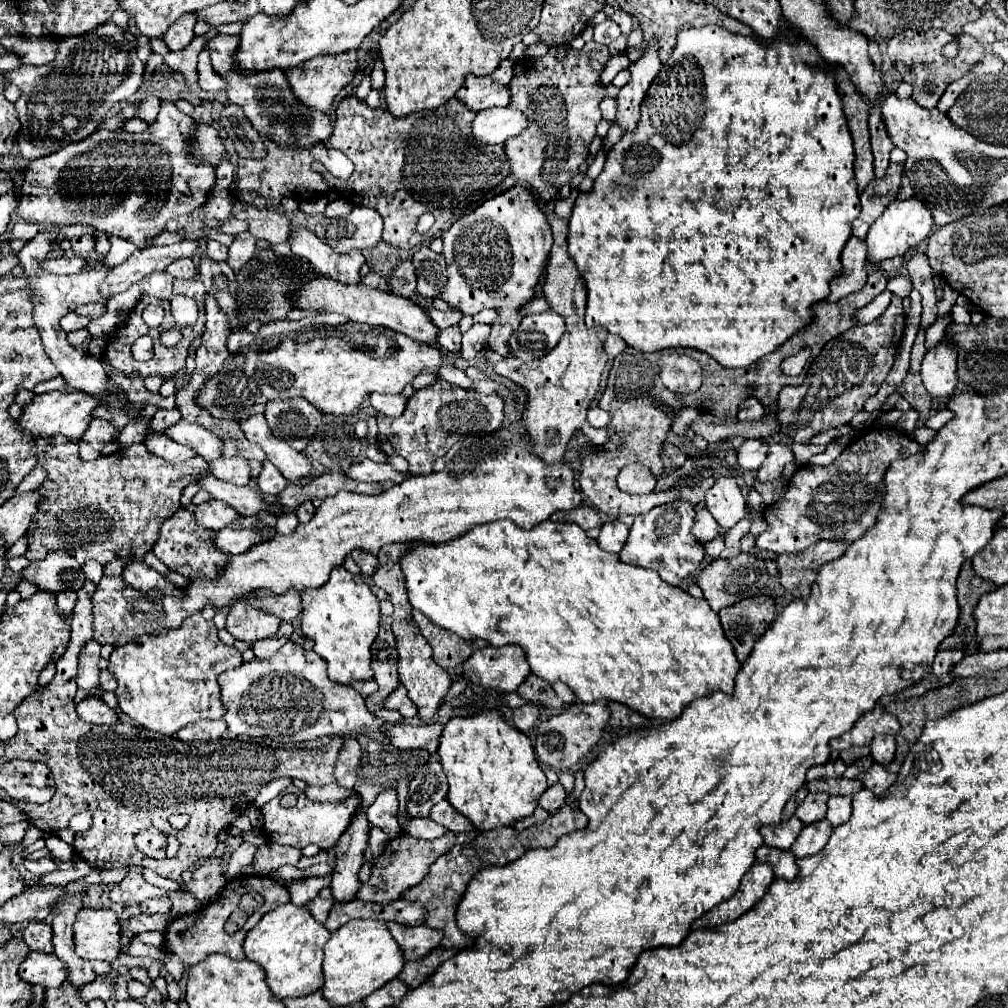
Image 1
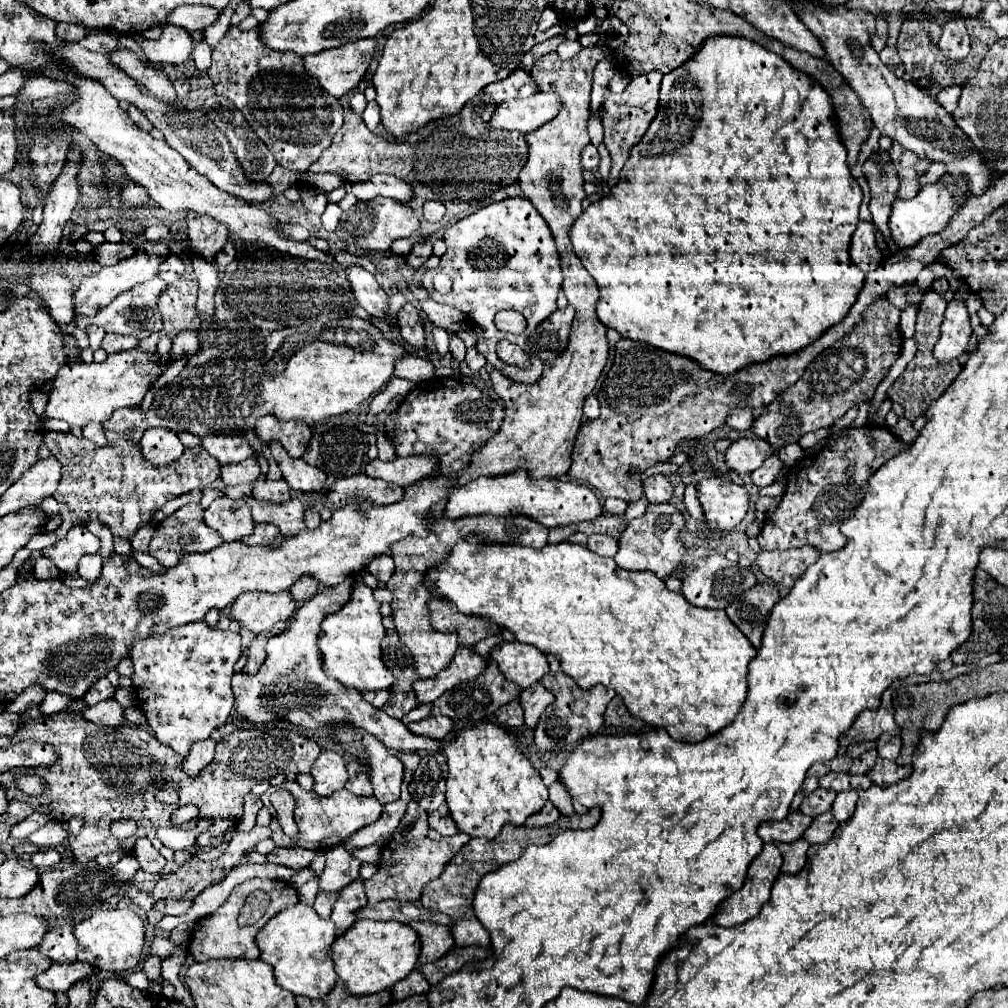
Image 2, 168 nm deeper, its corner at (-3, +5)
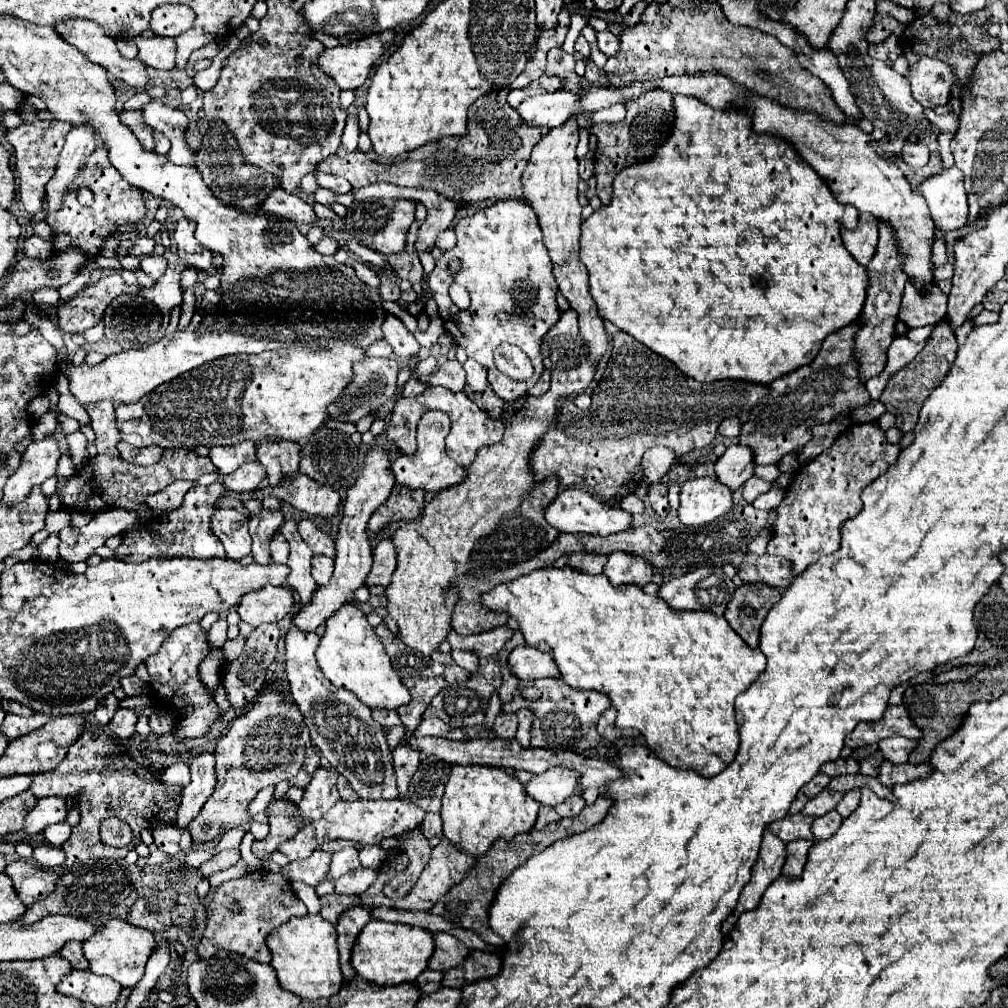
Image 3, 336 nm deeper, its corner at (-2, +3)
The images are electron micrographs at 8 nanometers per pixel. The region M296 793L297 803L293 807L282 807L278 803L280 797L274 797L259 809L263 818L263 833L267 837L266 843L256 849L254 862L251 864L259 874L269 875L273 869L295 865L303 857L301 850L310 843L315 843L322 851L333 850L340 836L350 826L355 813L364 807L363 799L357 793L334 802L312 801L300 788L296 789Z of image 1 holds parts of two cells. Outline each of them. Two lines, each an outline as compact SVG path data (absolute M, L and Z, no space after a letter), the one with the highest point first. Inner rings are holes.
M300 788L296 789L296 793L298 793L297 803L293 807L282 807L278 803L280 797L274 797L259 809L263 818L263 833L268 842L288 845L301 850L306 845L315 843L322 851L333 850L340 836L350 826L355 813L364 807L363 799L357 793L334 802L312 801L306 797L304 791L300 791Z
M266 840L266 843L260 845L256 849L254 855L255 871L259 874L269 875L273 869L278 869L284 865L295 865L301 859L301 849L288 845L279 845L279 843L271 843Z

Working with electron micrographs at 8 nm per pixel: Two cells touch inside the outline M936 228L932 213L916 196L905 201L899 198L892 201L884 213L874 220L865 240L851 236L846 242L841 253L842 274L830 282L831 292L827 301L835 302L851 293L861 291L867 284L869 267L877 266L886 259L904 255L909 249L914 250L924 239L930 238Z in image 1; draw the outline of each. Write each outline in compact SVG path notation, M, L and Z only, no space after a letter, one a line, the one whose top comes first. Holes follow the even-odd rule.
M913 196L911 199L892 201L884 213L877 217L868 230L865 243L867 244L868 267L877 266L881 261L906 254L909 249L915 248L934 233L937 225L934 224L932 213L920 199Z
M851 236L841 253L842 274L830 282L828 302L835 302L851 293L861 291L867 284L869 267L867 264L867 244L865 240Z

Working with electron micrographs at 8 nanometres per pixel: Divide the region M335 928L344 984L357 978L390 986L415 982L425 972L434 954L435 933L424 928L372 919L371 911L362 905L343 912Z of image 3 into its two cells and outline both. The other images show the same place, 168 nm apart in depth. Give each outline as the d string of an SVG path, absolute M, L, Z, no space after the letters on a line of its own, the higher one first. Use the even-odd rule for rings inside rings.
M353 906L340 915L340 919L335 925L339 964L344 977L344 984L358 978L351 963L351 955L360 931L370 919L372 919L371 911L367 907Z
M370 919L360 931L351 955L357 977L373 984L390 986L417 981L434 954L434 935L424 928Z

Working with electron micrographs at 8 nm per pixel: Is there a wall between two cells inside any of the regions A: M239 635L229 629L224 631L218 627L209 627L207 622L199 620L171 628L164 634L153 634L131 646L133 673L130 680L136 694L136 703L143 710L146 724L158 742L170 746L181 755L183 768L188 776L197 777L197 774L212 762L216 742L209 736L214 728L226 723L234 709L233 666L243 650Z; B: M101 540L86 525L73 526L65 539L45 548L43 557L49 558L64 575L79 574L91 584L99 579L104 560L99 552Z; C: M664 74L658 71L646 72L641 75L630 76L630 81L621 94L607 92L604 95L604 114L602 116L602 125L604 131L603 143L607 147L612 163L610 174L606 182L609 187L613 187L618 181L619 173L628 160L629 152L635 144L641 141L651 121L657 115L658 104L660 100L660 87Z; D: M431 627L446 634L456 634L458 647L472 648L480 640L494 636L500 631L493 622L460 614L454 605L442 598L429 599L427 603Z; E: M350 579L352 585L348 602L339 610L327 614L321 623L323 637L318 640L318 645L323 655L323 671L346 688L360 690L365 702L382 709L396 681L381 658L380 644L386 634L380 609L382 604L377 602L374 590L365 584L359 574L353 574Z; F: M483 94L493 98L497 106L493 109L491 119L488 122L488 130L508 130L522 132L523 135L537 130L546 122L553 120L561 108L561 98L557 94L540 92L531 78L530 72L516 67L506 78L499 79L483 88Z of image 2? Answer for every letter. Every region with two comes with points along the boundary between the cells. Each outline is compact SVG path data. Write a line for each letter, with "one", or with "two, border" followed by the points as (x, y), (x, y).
A: two, border (209, 737), (195, 740), (188, 748), (183, 759)
B: two, border (98, 551), (84, 555), (77, 563), (78, 571)
C: one
D: one
E: two, border (389, 690), (365, 689), (362, 692)
F: two, border (537, 91), (524, 98), (512, 98), (498, 103)

